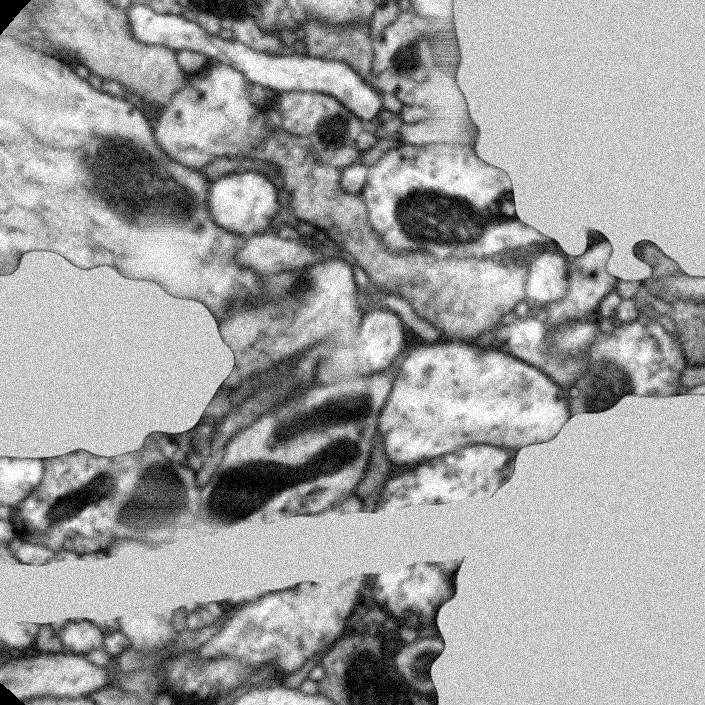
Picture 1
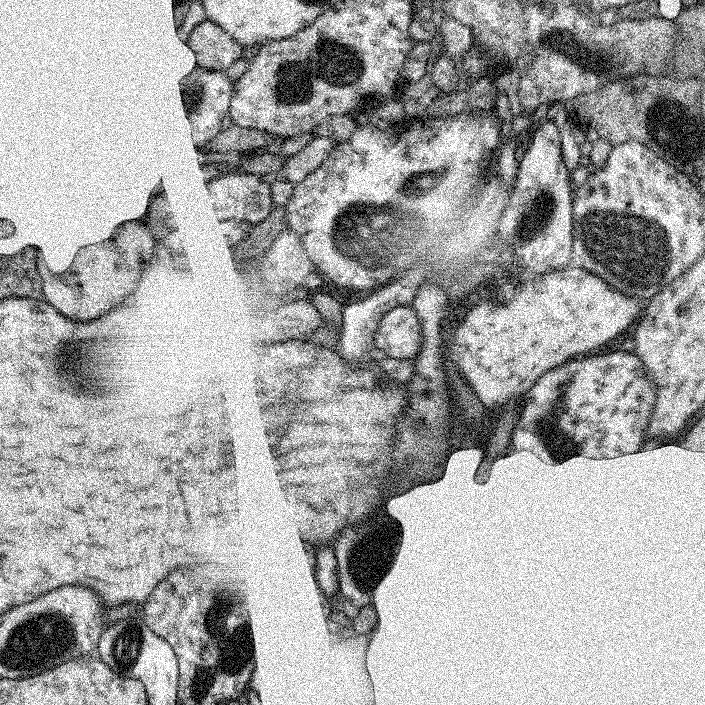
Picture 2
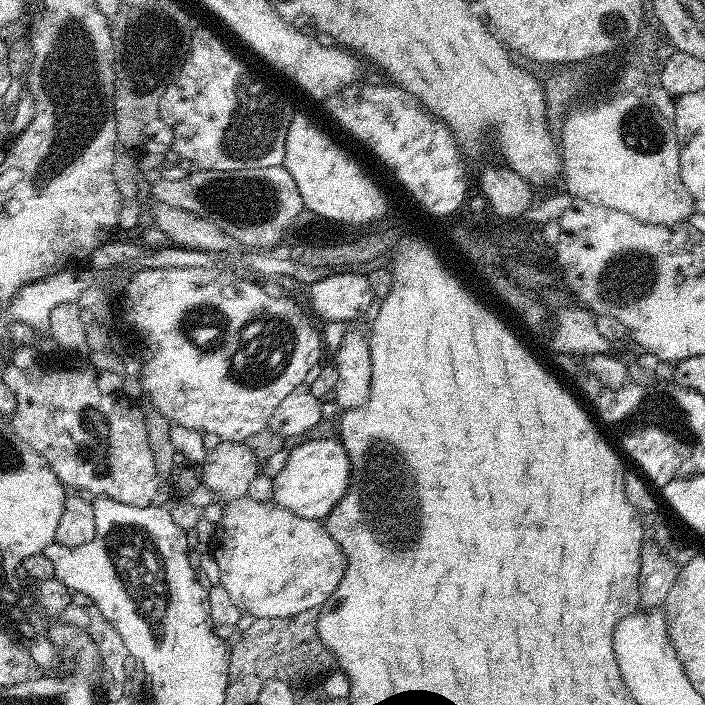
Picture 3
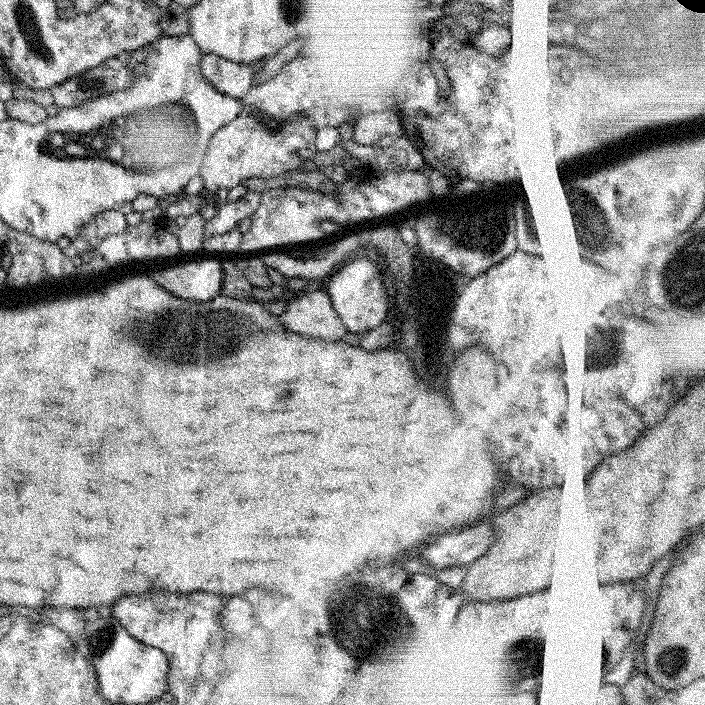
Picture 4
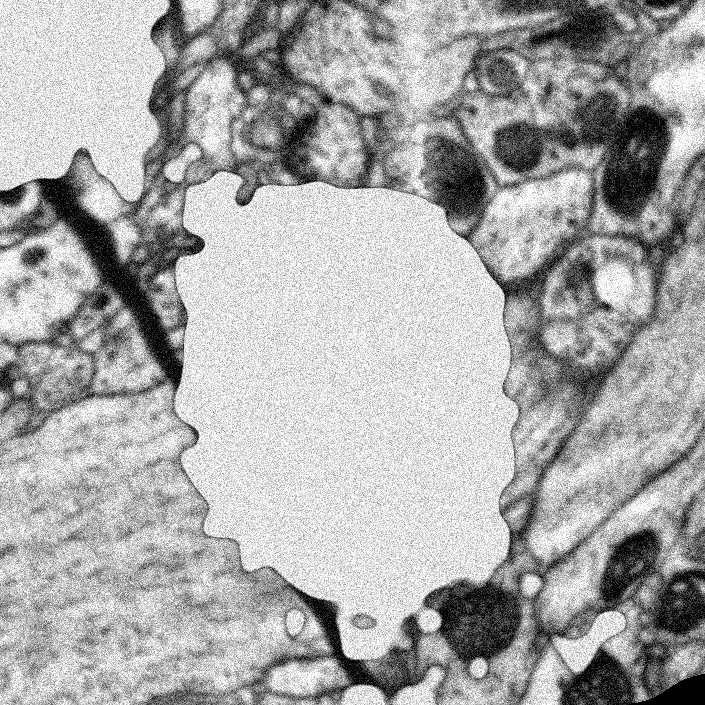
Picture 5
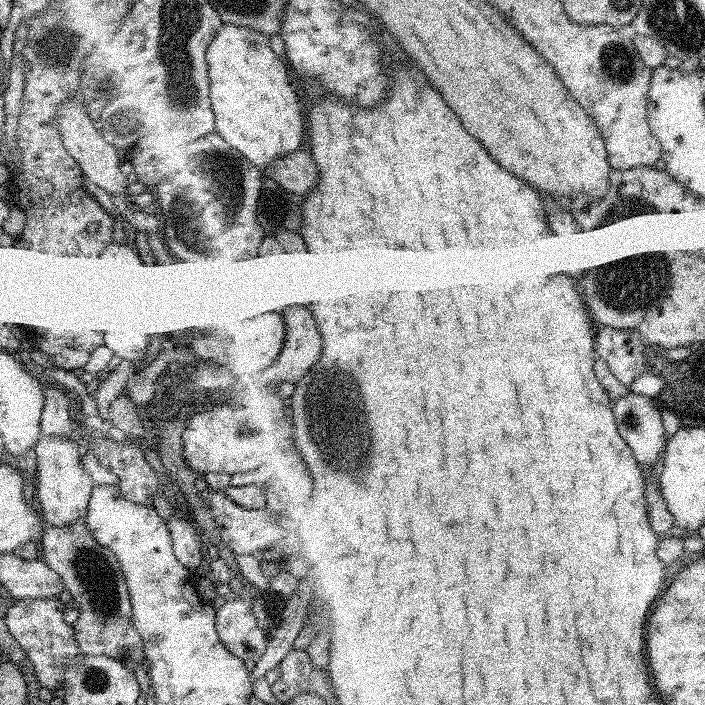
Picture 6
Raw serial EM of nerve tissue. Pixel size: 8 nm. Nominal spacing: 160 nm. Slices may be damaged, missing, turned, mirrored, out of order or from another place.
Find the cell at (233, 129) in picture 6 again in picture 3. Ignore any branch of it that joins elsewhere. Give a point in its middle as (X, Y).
(341, 176)

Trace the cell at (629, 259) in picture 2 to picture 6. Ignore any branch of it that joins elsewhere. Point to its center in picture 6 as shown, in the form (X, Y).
(162, 52)

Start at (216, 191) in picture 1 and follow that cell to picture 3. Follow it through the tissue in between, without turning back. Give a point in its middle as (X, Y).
(313, 482)

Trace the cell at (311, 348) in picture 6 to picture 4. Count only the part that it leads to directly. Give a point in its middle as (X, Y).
(311, 317)

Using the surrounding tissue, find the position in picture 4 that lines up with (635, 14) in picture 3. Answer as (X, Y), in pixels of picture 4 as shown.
(687, 677)

